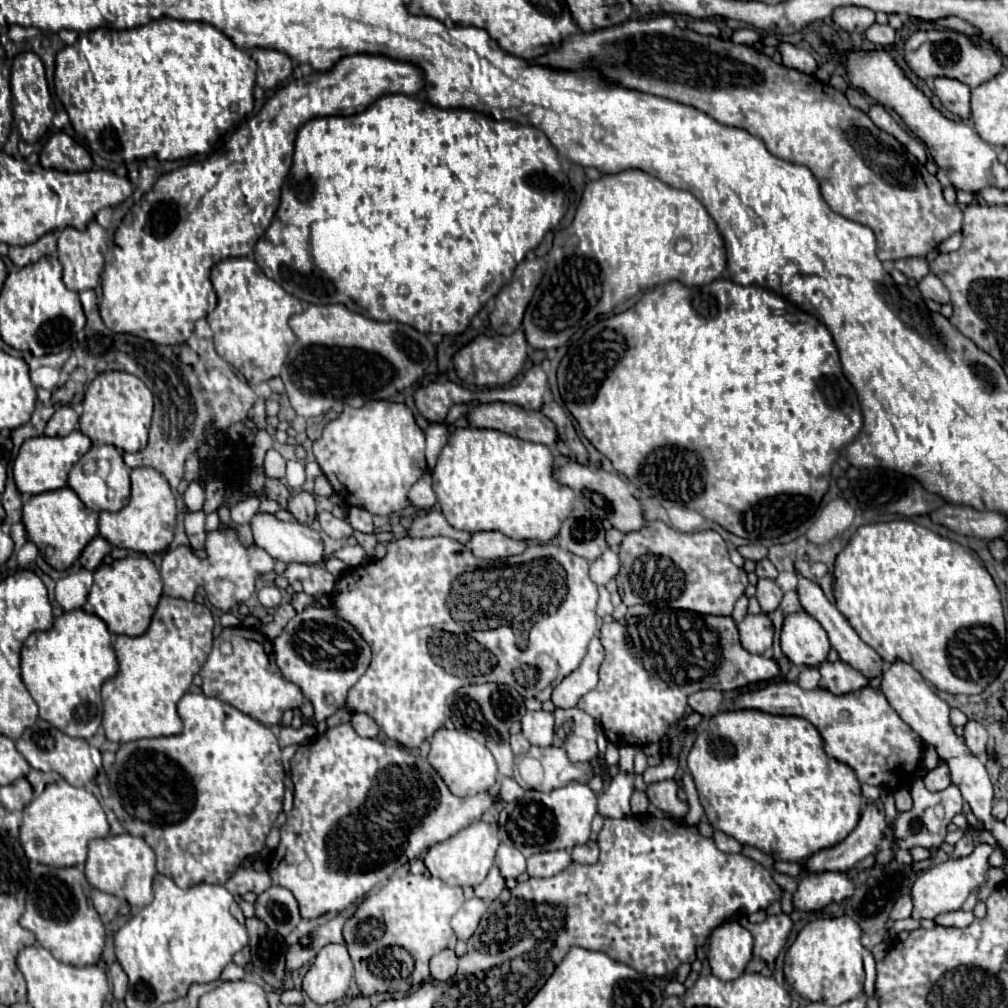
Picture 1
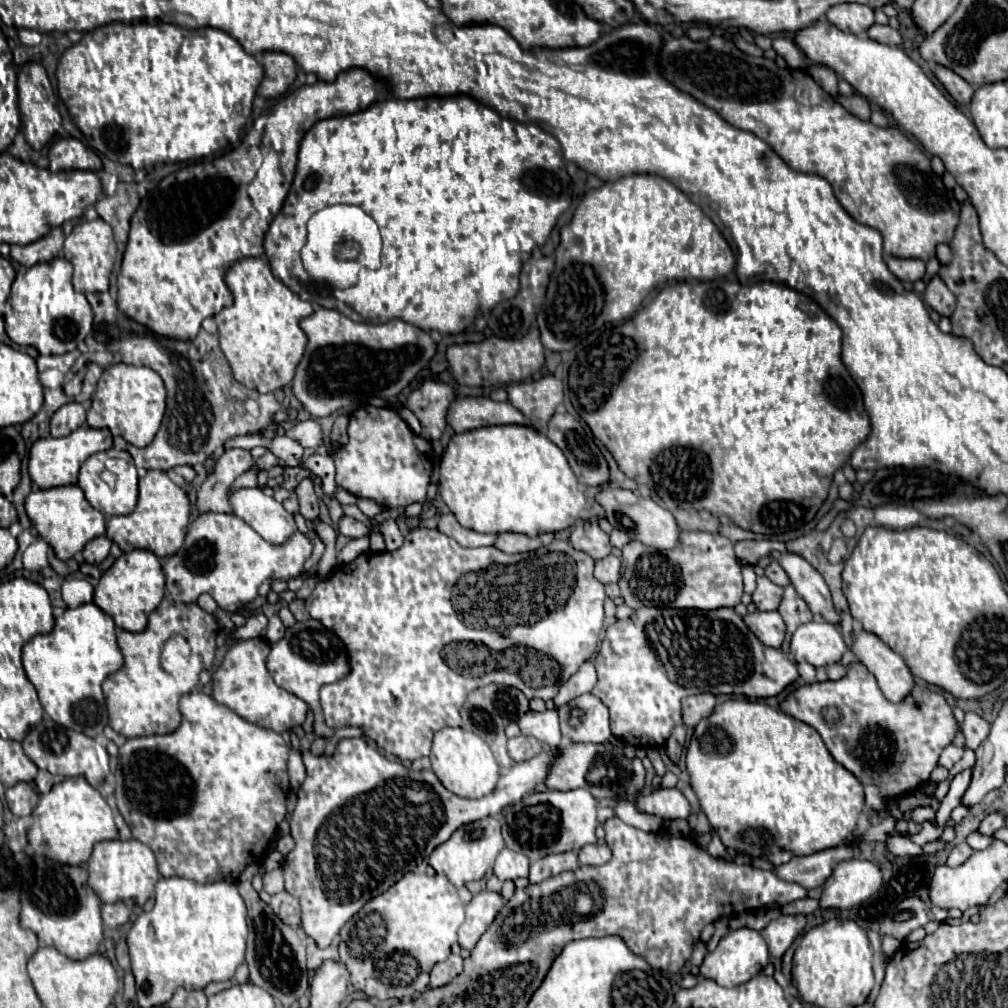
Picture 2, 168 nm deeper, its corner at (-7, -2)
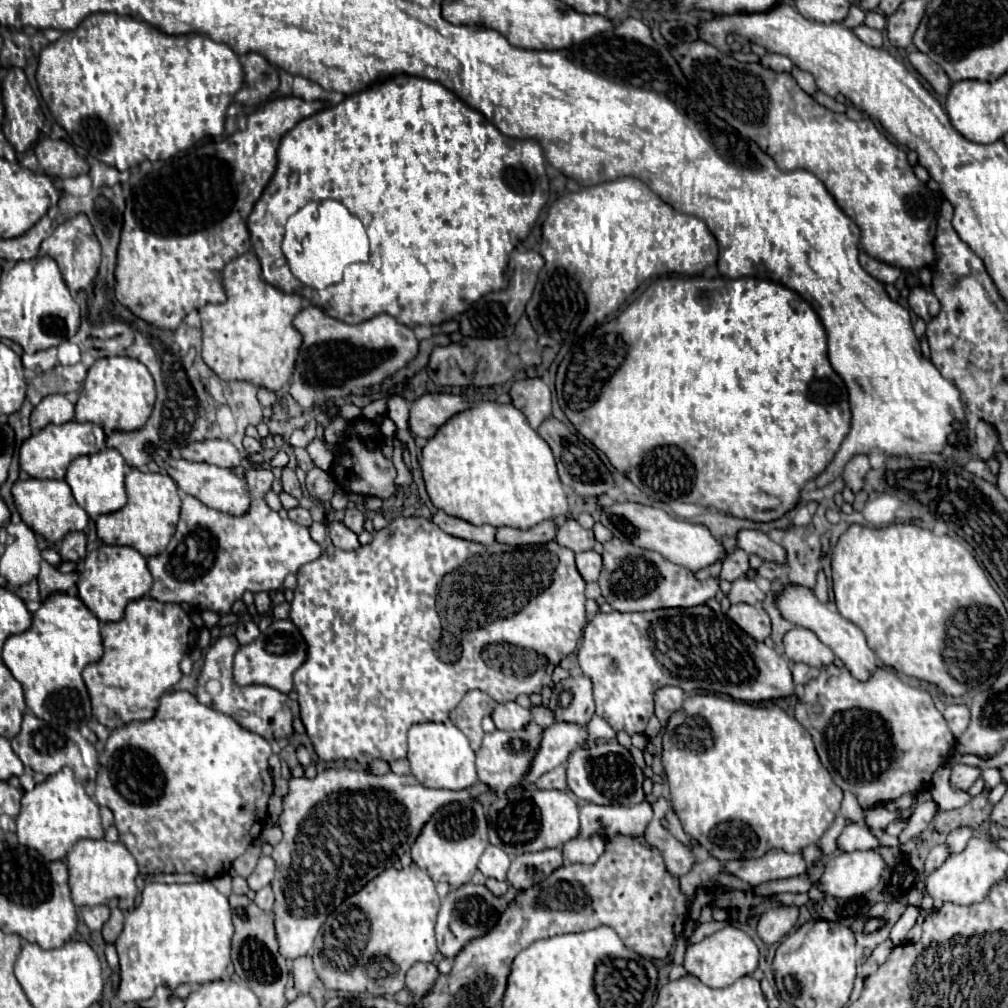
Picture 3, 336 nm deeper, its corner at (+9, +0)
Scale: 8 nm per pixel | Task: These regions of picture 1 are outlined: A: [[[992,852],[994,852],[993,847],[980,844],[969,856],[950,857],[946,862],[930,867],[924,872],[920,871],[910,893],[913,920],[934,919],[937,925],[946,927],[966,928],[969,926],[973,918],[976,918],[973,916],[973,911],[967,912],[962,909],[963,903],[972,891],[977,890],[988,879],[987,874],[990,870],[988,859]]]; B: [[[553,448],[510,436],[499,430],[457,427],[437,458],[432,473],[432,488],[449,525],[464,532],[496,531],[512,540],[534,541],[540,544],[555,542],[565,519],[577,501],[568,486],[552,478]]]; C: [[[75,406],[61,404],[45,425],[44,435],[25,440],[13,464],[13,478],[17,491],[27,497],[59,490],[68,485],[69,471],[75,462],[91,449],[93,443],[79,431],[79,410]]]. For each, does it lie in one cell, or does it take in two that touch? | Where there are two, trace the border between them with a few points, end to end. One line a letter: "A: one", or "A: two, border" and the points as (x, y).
A: two, border (961, 909), (947, 911), (933, 918)
B: one
C: two, border (78, 429), (75, 428), (63, 436), (44, 435)

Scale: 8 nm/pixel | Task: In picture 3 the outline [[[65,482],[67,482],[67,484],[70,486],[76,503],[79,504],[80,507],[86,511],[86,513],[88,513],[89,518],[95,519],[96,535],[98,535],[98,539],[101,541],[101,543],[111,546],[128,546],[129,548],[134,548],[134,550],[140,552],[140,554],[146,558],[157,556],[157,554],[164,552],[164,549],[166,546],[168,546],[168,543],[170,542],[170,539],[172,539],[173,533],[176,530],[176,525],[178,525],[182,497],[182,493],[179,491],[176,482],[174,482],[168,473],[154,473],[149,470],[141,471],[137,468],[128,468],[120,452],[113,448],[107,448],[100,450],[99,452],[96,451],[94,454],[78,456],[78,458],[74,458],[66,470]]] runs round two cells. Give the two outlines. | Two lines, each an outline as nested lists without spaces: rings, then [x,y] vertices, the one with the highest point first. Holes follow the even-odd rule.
[[[113,448],[96,451],[94,454],[78,456],[70,462],[65,482],[70,486],[76,503],[83,508],[88,517],[95,519],[101,514],[111,514],[123,508],[127,502],[125,475],[128,467],[120,452]]]
[[[128,468],[125,475],[127,502],[111,514],[95,518],[96,535],[101,543],[111,546],[128,546],[146,558],[164,552],[178,525],[182,493],[168,473]]]

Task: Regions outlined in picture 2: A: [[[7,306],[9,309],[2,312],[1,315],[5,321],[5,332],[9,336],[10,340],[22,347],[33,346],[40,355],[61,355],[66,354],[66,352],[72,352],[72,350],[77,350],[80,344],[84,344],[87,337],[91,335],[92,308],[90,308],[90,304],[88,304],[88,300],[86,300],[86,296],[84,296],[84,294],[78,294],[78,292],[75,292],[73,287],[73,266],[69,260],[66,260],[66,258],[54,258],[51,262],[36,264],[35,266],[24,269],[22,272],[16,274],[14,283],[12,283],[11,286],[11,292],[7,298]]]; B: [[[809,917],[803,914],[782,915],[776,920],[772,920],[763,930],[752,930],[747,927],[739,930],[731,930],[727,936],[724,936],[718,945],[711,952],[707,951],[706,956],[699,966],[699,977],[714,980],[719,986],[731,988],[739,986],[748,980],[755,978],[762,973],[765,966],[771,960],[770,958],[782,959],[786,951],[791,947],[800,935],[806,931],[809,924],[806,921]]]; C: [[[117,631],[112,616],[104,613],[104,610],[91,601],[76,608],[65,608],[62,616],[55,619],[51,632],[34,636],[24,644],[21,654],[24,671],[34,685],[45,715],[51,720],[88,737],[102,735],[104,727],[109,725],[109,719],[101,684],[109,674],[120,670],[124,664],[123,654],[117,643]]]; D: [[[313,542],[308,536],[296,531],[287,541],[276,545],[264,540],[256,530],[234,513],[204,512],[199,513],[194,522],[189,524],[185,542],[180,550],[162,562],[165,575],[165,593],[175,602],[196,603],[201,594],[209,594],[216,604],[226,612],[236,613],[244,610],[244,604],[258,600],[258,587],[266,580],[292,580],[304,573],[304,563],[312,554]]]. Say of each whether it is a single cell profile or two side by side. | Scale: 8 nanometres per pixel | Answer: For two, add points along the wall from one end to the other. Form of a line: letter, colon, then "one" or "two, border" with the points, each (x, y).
A: one
B: two, border (761, 931), (768, 953), (771, 956)
C: one
D: one

